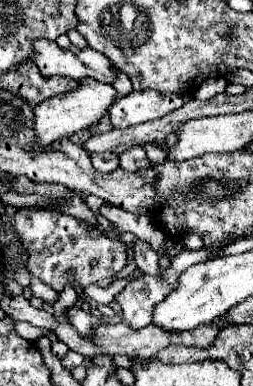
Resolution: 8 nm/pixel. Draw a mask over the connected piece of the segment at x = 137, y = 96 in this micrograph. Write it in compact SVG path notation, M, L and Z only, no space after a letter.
M132 91L126 97L116 99L108 113L114 127L126 129L146 121L162 119L164 115L180 109L194 95L162 95L158 91Z

